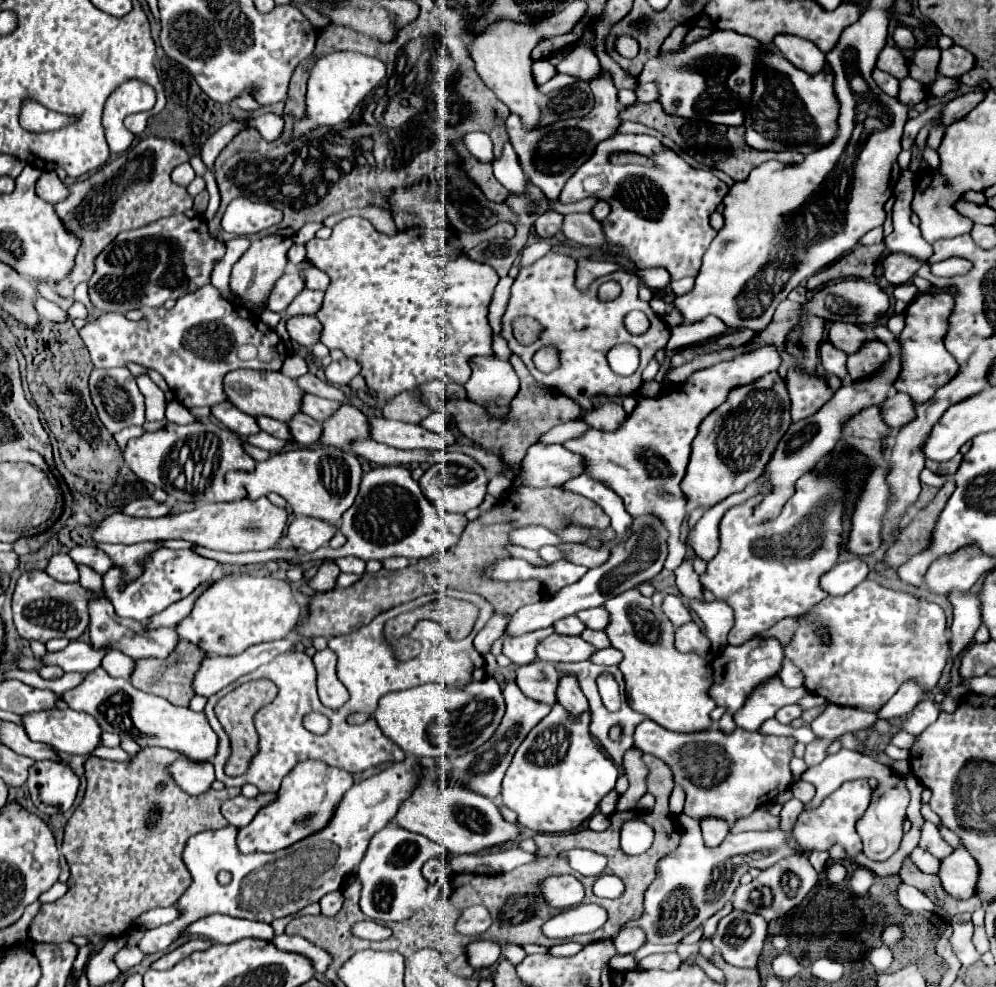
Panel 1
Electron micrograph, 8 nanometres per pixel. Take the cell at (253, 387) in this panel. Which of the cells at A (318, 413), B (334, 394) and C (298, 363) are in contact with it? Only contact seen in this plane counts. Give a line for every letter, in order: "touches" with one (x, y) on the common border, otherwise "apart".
A: touches (300, 401)
B: touches (299, 386)
C: touches (287, 376)

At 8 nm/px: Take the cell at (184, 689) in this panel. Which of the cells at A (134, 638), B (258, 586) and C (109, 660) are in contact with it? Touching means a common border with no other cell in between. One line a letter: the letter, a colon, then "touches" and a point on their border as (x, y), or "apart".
A: touches (159, 657)
B: touches (194, 644)
C: touches (133, 669)

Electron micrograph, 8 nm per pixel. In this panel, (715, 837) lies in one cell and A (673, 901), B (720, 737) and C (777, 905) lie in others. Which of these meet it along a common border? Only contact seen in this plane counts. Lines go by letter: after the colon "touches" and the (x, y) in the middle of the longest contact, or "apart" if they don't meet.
A: touches (703, 838)
B: touches (717, 817)
C: apart

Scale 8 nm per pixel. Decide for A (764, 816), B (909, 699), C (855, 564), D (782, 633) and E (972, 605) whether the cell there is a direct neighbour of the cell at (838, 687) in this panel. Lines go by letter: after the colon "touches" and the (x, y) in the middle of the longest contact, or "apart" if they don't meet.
A: apart
B: touches (897, 691)
C: touches (848, 591)
D: touches (793, 636)
E: touches (949, 641)

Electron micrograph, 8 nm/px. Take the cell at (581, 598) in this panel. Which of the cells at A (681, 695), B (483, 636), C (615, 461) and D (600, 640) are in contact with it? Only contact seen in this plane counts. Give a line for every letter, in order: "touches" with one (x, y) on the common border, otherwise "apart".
A: touches (617, 595)
B: touches (507, 625)
C: touches (665, 527)
D: apart

